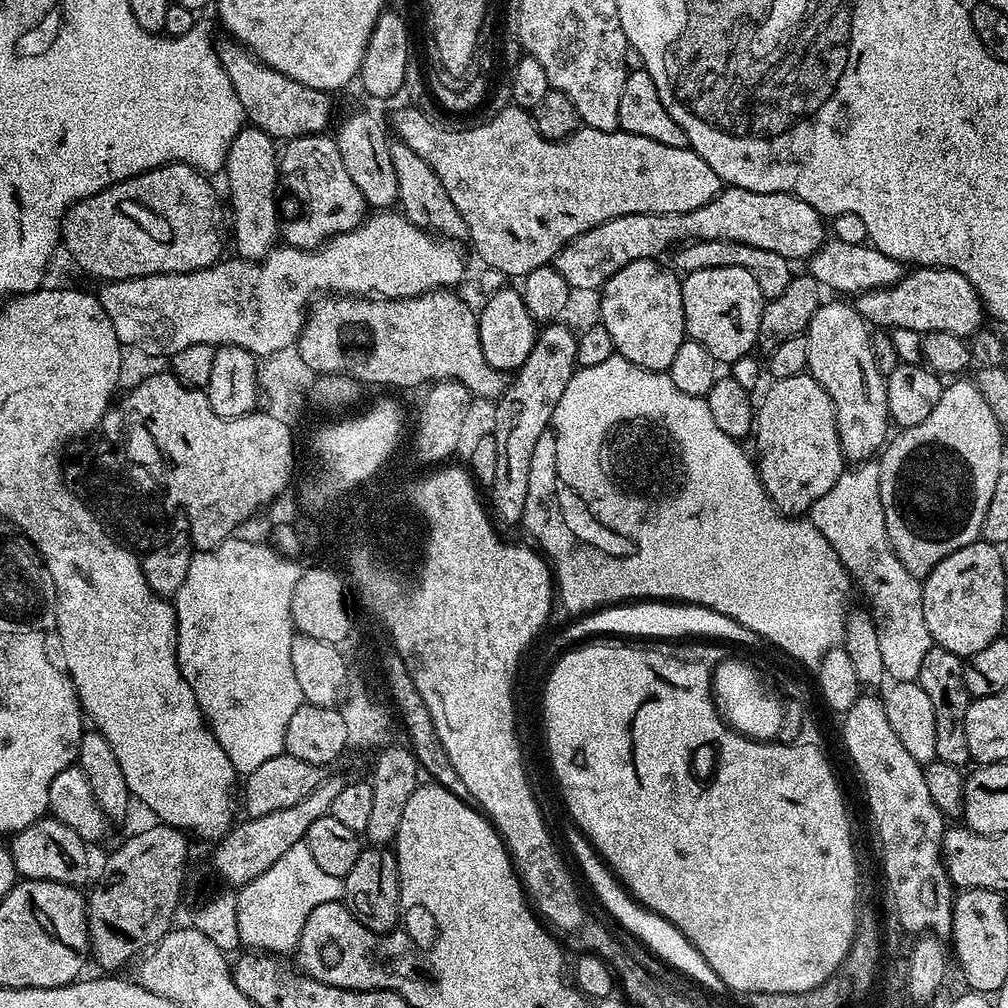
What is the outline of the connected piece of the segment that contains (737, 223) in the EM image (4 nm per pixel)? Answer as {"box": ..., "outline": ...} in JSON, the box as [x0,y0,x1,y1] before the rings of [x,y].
{"box":[554,186,826,293],"outline":[[[731,186],[725,187],[706,206],[682,214],[626,214],[602,222],[586,234],[574,238],[556,255],[554,267],[577,293],[591,288],[603,289],[604,284],[622,266],[635,260],[663,257],[663,252],[675,249],[689,240],[725,240],[758,246],[758,250],[774,250],[790,262],[807,261],[826,239],[826,220],[802,198],[789,192],[755,192]]]}

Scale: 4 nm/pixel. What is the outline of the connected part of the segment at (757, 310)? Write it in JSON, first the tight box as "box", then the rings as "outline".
{"box":[680,266,766,366],"outline":[[[714,266],[714,270],[689,272],[680,289],[687,339],[706,346],[724,366],[732,365],[756,348],[758,322],[762,322],[766,301],[750,270],[742,270],[742,266]]]}

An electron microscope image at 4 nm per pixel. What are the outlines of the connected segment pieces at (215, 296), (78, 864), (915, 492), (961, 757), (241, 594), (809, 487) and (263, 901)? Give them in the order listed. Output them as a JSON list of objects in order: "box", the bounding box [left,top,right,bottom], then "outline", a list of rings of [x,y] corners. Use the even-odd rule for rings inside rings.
[{"box":[98,210,464,358],"outline":[[[376,210],[354,230],[343,232],[337,236],[330,236],[327,242],[321,244],[318,248],[277,246],[264,259],[258,261],[224,258],[212,264],[209,268],[203,268],[197,272],[167,272],[166,274],[154,274],[153,276],[139,276],[129,280],[110,280],[99,285],[98,299],[102,310],[106,310],[110,322],[114,326],[114,334],[119,338],[121,344],[138,346],[139,349],[146,350],[147,354],[170,358],[174,354],[178,354],[178,350],[186,350],[186,346],[198,346],[199,344],[223,346],[229,344],[230,346],[242,346],[242,350],[250,350],[256,357],[263,358],[274,354],[275,351],[295,345],[300,336],[300,331],[304,329],[304,322],[310,305],[321,294],[351,294],[354,296],[387,298],[389,300],[409,300],[411,296],[420,296],[424,292],[455,289],[457,287],[455,284],[460,284],[464,280],[464,252],[460,248],[463,247],[457,241],[443,239],[425,229],[414,226],[399,211]]]},{"box":[10,814,89,886],"outline":[[[48,814],[11,837],[10,847],[17,873],[25,880],[53,880],[84,886],[88,880],[89,845],[70,826]]]},{"box":[878,379,1005,577],"outline":[[[953,379],[945,387],[942,398],[938,398],[938,406],[930,410],[930,415],[918,426],[899,429],[885,443],[878,456],[880,465],[880,493],[886,518],[886,534],[894,554],[910,570],[910,574],[918,577],[929,576],[954,550],[962,550],[962,546],[970,546],[981,539],[982,522],[986,518],[986,506],[990,506],[990,497],[994,494],[1004,464],[1004,432],[1005,429],[994,418],[986,398],[982,398],[982,390],[971,379]]]},{"box":[918,646,970,766],"outline":[[[933,646],[930,650],[926,650],[926,658],[922,658],[922,670],[918,681],[934,706],[936,759],[957,766],[964,766],[964,763],[969,763],[970,760],[970,746],[966,746],[966,710],[970,697],[963,678],[964,663],[958,654]]]},{"box":[174,538,305,774],"outline":[[[229,538],[213,548],[193,551],[190,570],[186,570],[186,578],[174,597],[176,657],[178,658],[178,670],[182,670],[182,678],[186,678],[190,690],[194,690],[194,698],[208,722],[208,727],[211,728],[214,738],[218,738],[218,746],[222,746],[222,750],[226,750],[226,758],[230,758],[230,762],[235,766],[237,773],[247,774],[258,770],[258,766],[262,766],[262,762],[267,762],[268,759],[284,752],[286,725],[290,723],[290,717],[294,715],[294,710],[298,710],[298,706],[305,703],[302,689],[298,686],[298,678],[294,674],[294,665],[290,663],[290,646],[294,635],[292,615],[290,614],[290,598],[294,598],[294,586],[298,586],[298,578],[302,568],[301,565],[295,564],[295,559],[277,551],[271,543],[259,544],[256,540],[236,539]]]},{"box":[754,371,846,510],"outline":[[[807,371],[794,374],[794,378],[772,380],[769,385],[768,389],[763,389],[764,401],[761,404],[759,401],[754,412],[756,448],[764,455],[758,460],[760,481],[768,491],[769,498],[781,510],[796,508],[803,500],[805,505],[811,506],[815,500],[822,498],[822,494],[826,494],[826,490],[830,490],[830,486],[834,486],[834,482],[838,482],[846,467],[838,438],[834,402],[824,387]]]},{"box":[235,842,344,954],"outline":[[[301,842],[290,846],[270,870],[258,874],[256,881],[245,884],[235,893],[237,904],[237,922],[240,943],[245,949],[259,950],[264,954],[288,954],[295,953],[298,946],[298,938],[302,934],[302,926],[306,926],[306,918],[310,918],[310,910],[314,906],[322,906],[326,902],[335,900],[343,901],[344,898],[344,881],[333,875],[326,874],[314,862],[313,855],[310,854],[310,846]]]}]

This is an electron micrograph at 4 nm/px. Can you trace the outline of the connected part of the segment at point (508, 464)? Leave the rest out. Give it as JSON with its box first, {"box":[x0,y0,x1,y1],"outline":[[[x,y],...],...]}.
{"box":[490,322,578,525],"outline":[[[553,322],[541,327],[534,342],[534,350],[530,350],[530,358],[522,362],[504,393],[495,401],[494,435],[498,446],[498,462],[495,463],[494,482],[490,485],[490,508],[495,519],[500,519],[504,524],[519,525],[523,521],[526,490],[530,488],[530,458],[534,458],[534,446],[538,446],[538,438],[542,438],[547,430],[554,406],[558,406],[562,393],[578,367],[576,338],[577,333],[571,332],[564,322]]]}

